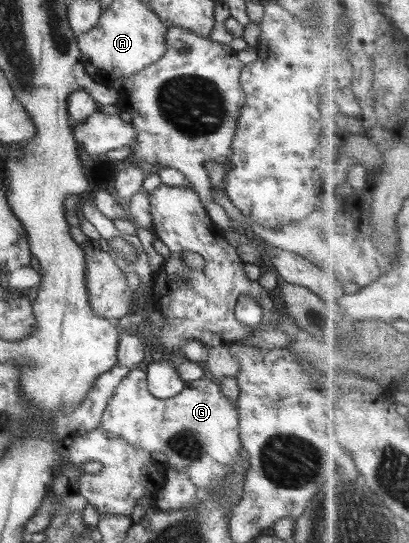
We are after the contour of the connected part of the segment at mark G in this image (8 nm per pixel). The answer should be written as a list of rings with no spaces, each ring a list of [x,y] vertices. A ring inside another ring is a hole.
[[[136,366],[131,370],[129,376],[120,381],[115,394],[110,397],[110,401],[104,409],[100,430],[120,436],[126,442],[134,444],[136,448],[142,448],[149,453],[162,452],[168,460],[166,467],[172,466],[172,468],[182,470],[201,493],[220,491],[222,482],[230,474],[234,474],[232,466],[240,462],[240,450],[243,450],[239,437],[240,419],[238,419],[237,403],[224,396],[224,393],[220,391],[220,383],[212,380],[209,376],[191,381],[182,392],[166,400],[160,400],[150,394],[146,379],[147,375],[143,366]]]

